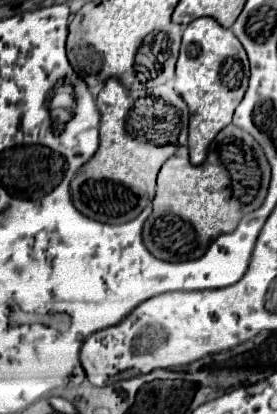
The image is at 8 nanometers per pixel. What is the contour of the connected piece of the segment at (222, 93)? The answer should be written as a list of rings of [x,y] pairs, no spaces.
[[[211,18],[193,20],[183,32],[181,52],[175,70],[175,90],[183,96],[189,106],[189,156],[191,164],[201,164],[207,156],[207,146],[223,130],[231,124],[233,112],[237,104],[243,100],[249,80],[247,70],[247,54],[235,34],[223,26],[219,26]]]

